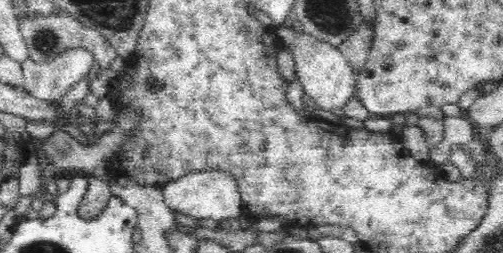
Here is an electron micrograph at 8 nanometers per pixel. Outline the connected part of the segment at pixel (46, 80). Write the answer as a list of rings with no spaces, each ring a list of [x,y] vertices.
[[[69,48],[53,62],[22,62],[24,90],[34,98],[57,103],[66,91],[96,69],[96,57],[85,48]]]

